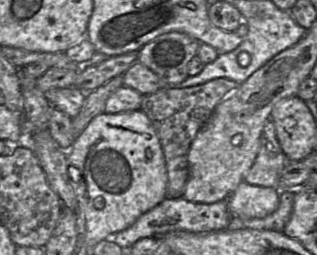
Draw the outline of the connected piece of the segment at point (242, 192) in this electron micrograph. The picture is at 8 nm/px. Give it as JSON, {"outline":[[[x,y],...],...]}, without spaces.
{"outline":[[[243,181],[227,198],[231,216],[241,219],[264,218],[277,210],[279,193],[279,189]]]}

